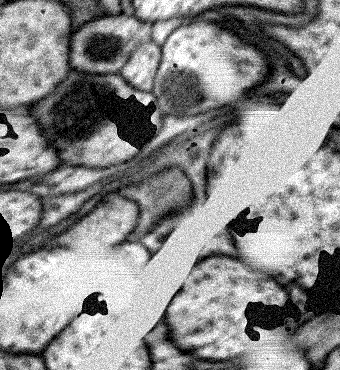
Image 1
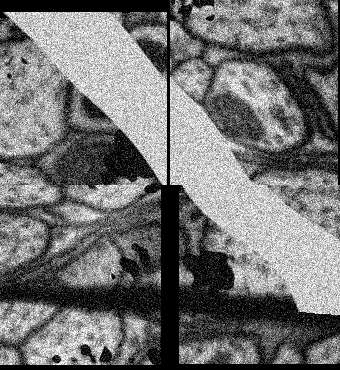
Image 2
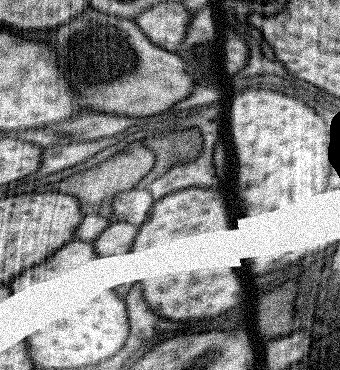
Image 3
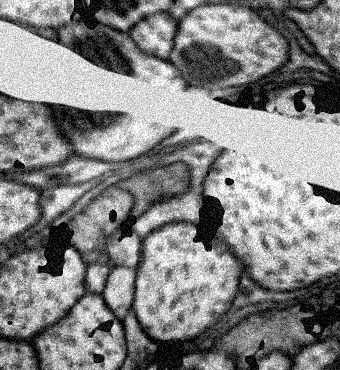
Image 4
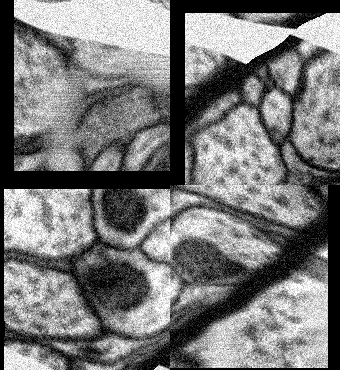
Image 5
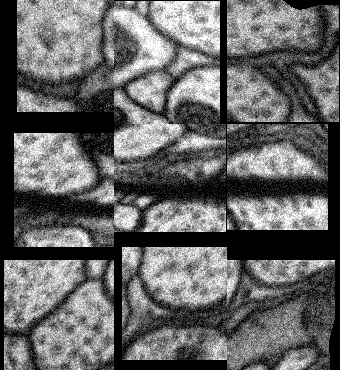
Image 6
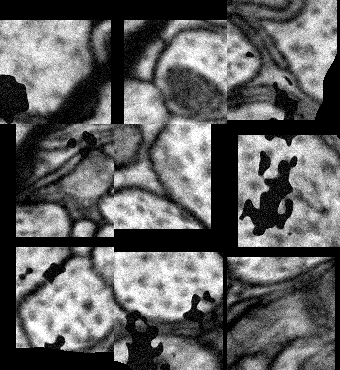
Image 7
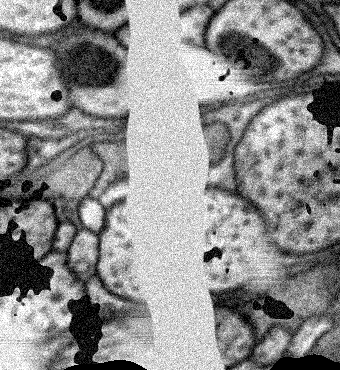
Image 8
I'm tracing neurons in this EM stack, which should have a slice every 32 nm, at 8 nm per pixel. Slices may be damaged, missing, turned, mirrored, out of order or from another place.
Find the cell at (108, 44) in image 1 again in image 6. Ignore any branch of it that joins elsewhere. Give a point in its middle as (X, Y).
(117, 44)

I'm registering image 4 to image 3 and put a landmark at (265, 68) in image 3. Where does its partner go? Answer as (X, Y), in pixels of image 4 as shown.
(305, 63)

